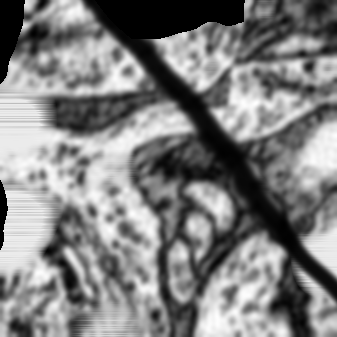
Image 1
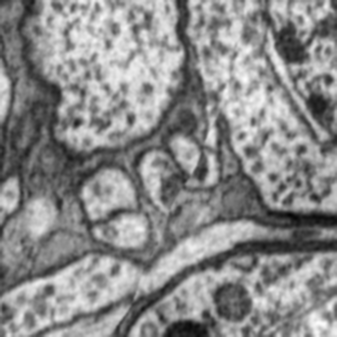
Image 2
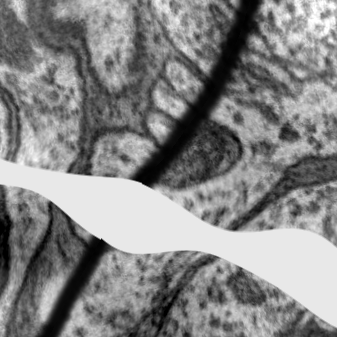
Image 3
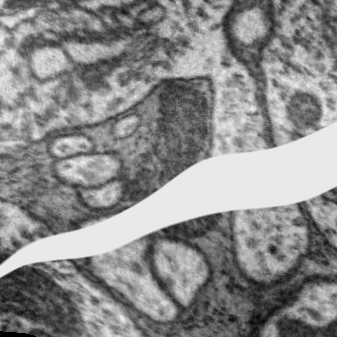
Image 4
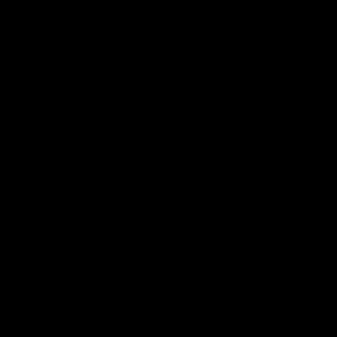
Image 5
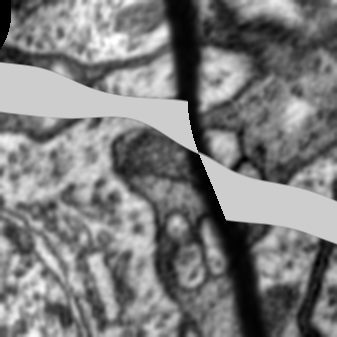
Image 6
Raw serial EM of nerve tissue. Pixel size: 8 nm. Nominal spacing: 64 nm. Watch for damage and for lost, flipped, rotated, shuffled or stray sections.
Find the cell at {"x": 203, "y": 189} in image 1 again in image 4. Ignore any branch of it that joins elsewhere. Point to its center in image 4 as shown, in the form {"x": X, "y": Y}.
{"x": 97, "y": 199}

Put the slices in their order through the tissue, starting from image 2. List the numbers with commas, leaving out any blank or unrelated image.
2, 1, 3, 6, 4

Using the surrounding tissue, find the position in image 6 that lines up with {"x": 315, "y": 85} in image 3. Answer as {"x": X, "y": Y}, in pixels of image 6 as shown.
{"x": 4, "y": 203}

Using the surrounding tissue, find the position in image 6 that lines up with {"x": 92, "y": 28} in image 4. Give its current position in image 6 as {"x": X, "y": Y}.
{"x": 69, "y": 260}

